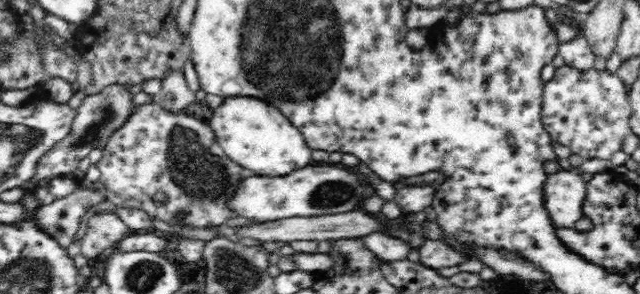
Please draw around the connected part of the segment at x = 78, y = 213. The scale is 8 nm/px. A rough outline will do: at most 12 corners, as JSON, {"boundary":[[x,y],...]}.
{"boundary":[[84,184],[64,198],[50,198],[39,224],[68,247],[85,208],[103,196]]}

